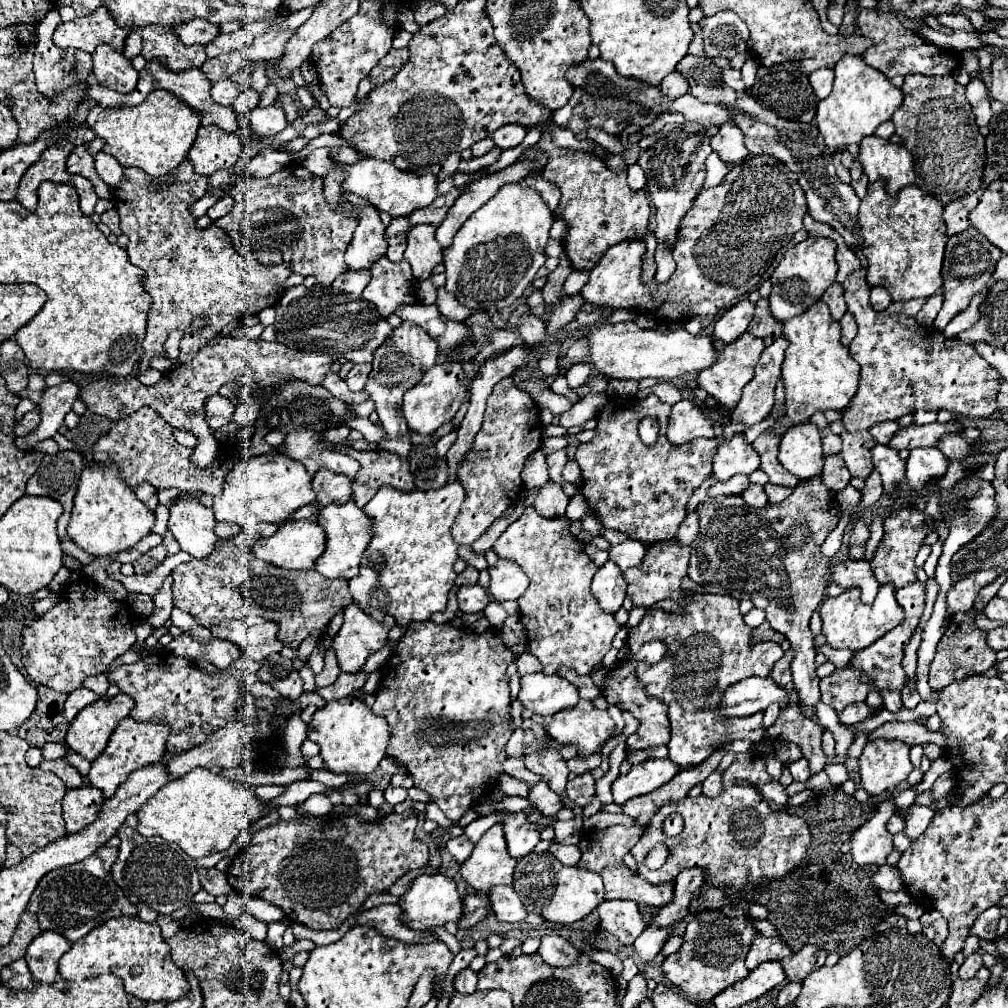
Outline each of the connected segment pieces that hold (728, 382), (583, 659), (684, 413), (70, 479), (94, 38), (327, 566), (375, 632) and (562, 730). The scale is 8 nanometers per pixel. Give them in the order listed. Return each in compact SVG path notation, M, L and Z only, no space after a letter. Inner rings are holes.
M744 333L740 335L736 341L732 343L722 343L718 339L712 339L714 345L716 345L716 353L718 353L718 359L716 359L716 365L710 365L708 369L702 369L696 377L696 387L704 389L710 397L714 397L720 405L724 405L726 409L734 409L736 403L740 401L740 393L742 393L742 387L754 377L754 365L758 363L758 357L760 353L764 351L764 341L750 335L750 333Z
M534 507L516 519L496 539L492 551L518 563L530 577L530 587L518 599L520 623L526 629L528 651L538 657L546 675L556 675L560 667L570 667L578 675L590 675L590 671L610 651L612 639L620 625L612 613L604 613L590 593L590 583L596 573L596 565L584 553L584 545L568 531L564 517L546 519L536 513Z
M678 401L670 413L666 437L672 445L684 445L698 437L714 437L714 423L706 417L700 405Z
M60 451L56 455L44 455L38 471L30 477L26 485L26 495L48 495L62 503L64 513L58 519L58 537L62 541L68 541L66 525L70 521L82 469L84 469L82 455L76 451Z
M96 9L86 17L76 17L74 21L60 23L54 33L56 47L74 47L92 53L98 45L108 43L122 53L124 39L132 27L118 27L108 9Z
M350 497L348 503L344 503L344 505L332 503L332 505L322 507L318 513L318 525L322 525L322 529L326 533L326 549L316 559L314 569L328 579L352 579L352 577L356 577L358 567L360 567L360 555L368 547L370 537L372 537L372 521L368 519L368 515Z
M352 601L346 609L344 609L344 623L338 631L338 635L334 637L334 651L336 651L336 657L338 657L338 665L342 671L346 673L356 673L360 671L360 667L366 663L366 659L380 651L386 641L388 641L388 631L394 627L394 619L392 617L386 617L384 623L378 623L376 619L372 619L370 615L366 615L360 605L356 601Z
M580 699L572 709L546 717L544 727L552 739L562 745L574 745L582 757L596 753L610 737L614 737L616 731L608 713L596 709L586 699Z

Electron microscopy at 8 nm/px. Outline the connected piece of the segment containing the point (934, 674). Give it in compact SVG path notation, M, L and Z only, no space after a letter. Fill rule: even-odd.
M976 609L952 615L950 625L946 627L946 633L938 641L936 655L934 655L934 661L930 665L928 683L930 683L932 689L942 689L942 687L946 687L952 681L964 679L966 675L974 675L974 673L980 675L980 673L984 673L986 669L990 669L996 663L996 651L986 645L986 633L980 631L974 625L976 615L978 615Z

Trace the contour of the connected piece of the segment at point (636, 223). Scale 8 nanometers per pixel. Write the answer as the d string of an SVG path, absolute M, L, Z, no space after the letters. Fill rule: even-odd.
M552 125L542 131L538 147L548 155L548 163L542 169L542 177L560 187L560 205L554 209L556 217L564 217L568 233L564 237L564 249L574 269L592 269L608 247L642 239L648 233L650 205L644 191L632 191L626 183L626 173L616 173L590 151L562 149L552 143Z

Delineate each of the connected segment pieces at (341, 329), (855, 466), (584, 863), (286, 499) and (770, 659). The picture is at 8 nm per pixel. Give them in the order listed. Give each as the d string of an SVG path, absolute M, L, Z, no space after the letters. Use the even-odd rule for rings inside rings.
M290 287L282 293L276 309L276 341L306 353L328 353L330 357L344 357L352 363L370 363L374 349L384 343L392 327L376 313L376 307L364 297L350 293L334 293L330 287Z
M860 269L844 281L844 297L848 311L856 317L858 333L848 345L854 361L860 363L860 385L844 413L842 437L842 459L852 477L866 479L872 471L870 447L874 445L868 427L880 421L894 421L900 415L916 409L946 409L960 417L988 419L996 409L996 389L1000 387L1000 373L992 369L984 357L972 359L974 345L962 343L952 337L946 339L942 331L934 327L922 327L908 315L886 315L872 309L868 301L866 273Z
M634 823L632 827L624 827L624 825L616 825L616 827L608 827L604 831L584 831L582 833L582 841L578 843L580 851L582 851L582 859L578 863L578 867L588 869L588 871L596 871L602 881L604 881L604 891L606 891L606 899L632 899L636 903L644 903L644 905L654 905L654 907L664 907L666 903L672 901L672 885L656 885L652 887L652 883L644 881L640 875L632 873L622 857L632 849L632 845L636 845L636 841L640 839L644 827Z
M268 453L236 463L232 471L226 475L222 495L214 497L212 509L216 521L230 521L240 525L240 531L243 530L243 541L250 543L251 547L253 539L260 535L260 523L288 521L298 507L310 505L314 503L314 499L316 493L312 489L312 477L300 461L290 459L284 453ZM246 525L254 525L250 527L249 533L246 531Z
M696 593L680 613L648 609L642 623L628 633L626 659L630 661L640 651L640 647L652 639L662 639L668 645L668 653L664 661L658 661L656 665L640 665L638 661L636 677L640 677L640 683L650 697L656 697L668 705L672 729L668 757L674 763L680 767L698 765L730 741L750 739L753 744L757 744L764 738L764 711L743 717L724 717L722 697L730 685L746 677L768 677L772 673L772 665L784 655L784 651L774 641L762 641L754 645L750 643L752 629L744 623L736 599L728 595Z

